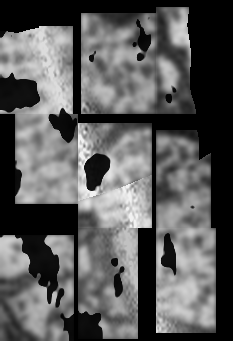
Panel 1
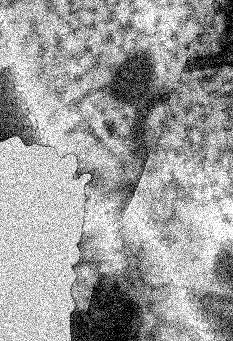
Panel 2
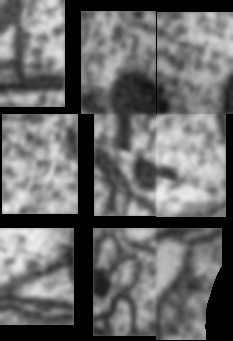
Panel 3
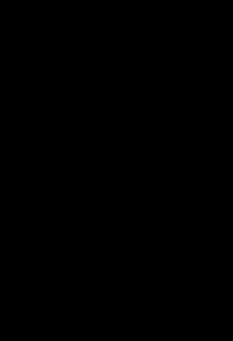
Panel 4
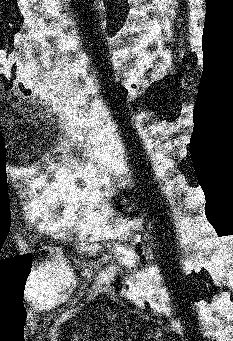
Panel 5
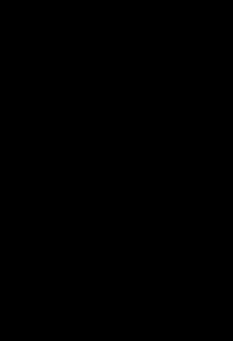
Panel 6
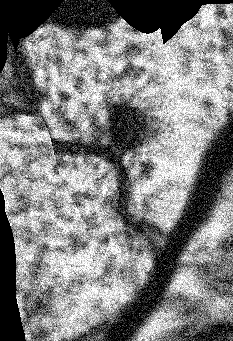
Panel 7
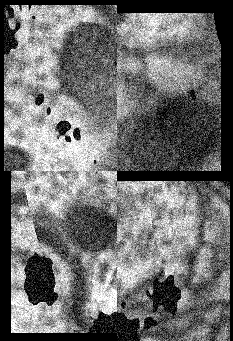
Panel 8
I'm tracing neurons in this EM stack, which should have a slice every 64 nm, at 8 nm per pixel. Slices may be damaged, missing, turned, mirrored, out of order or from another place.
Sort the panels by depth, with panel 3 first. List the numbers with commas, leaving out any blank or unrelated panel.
3, 1, 8, 7, 5, 2

